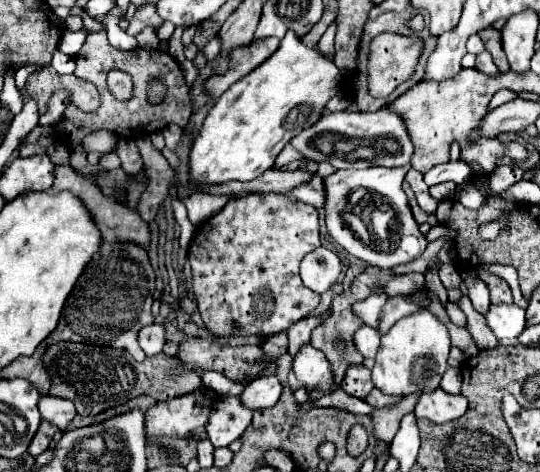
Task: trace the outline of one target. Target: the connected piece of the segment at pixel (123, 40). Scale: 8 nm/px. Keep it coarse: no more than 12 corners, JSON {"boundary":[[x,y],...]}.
{"boundary":[[104,16],[108,40],[113,47],[130,51],[138,47],[135,37],[119,27],[119,18]]}

